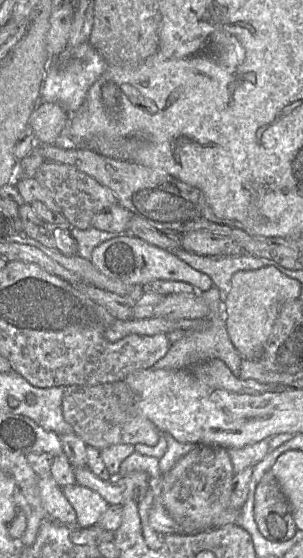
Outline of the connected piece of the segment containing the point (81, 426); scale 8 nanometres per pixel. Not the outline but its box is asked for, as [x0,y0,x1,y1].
[62,380,159,450]

